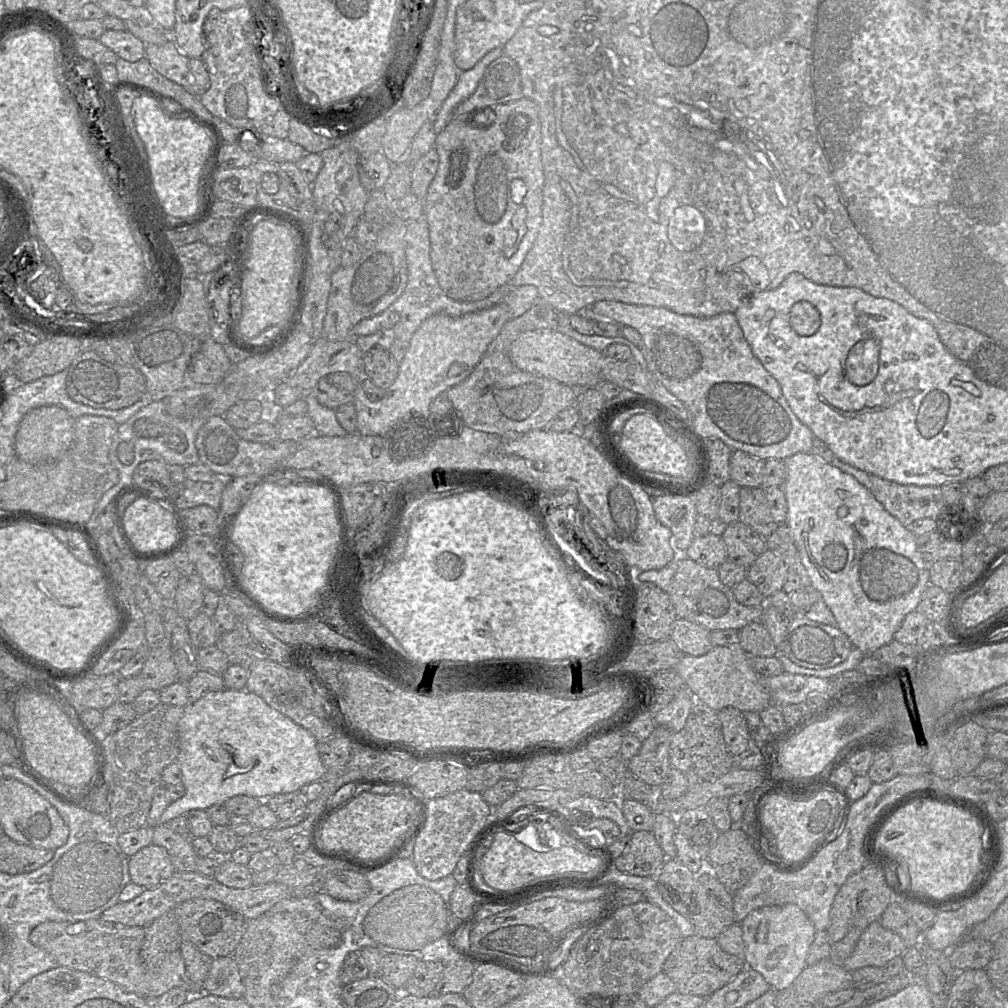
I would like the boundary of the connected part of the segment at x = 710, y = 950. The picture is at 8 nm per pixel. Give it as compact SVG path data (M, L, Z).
M693 935L683 938L666 959L662 972L673 981L680 994L708 997L746 968L743 957L724 952L717 939Z

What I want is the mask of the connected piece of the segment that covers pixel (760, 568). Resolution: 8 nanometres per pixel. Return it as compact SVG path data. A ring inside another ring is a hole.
M767 548L747 569L747 579L767 599L782 590L788 570L783 558Z

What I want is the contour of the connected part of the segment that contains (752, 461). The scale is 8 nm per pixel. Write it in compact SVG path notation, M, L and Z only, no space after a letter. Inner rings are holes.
M733 450L730 460L730 479L742 487L761 487L764 476L764 460L741 450Z

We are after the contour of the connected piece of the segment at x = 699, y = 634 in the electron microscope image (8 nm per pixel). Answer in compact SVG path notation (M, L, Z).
M682 618L675 621L670 638L684 655L701 656L714 646L710 640L709 630Z

